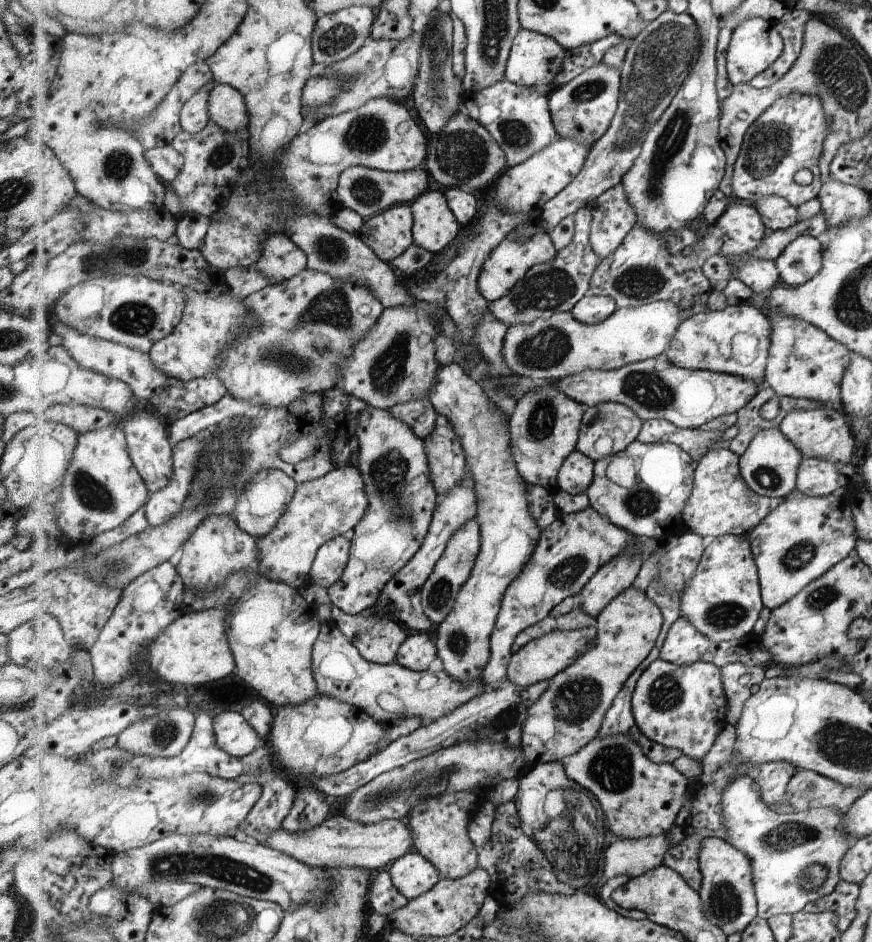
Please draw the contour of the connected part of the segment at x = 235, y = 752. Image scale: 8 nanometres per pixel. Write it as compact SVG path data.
M223 711L215 717L215 736L217 746L234 757L246 757L257 747L263 747L264 741L257 730L247 722L242 712Z

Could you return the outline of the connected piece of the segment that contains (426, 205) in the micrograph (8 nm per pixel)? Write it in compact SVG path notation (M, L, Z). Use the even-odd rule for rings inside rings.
M444 190L427 191L411 203L411 208L414 211L415 220L415 245L422 246L425 250L430 250L436 256L455 243L463 227L459 224L455 214L453 214Z

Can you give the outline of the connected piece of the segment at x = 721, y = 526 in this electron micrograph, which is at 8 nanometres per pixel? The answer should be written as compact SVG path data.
M729 446L711 449L696 463L695 484L690 500L682 512L685 530L713 540L725 535L748 537L786 498L764 497L745 482L741 474L741 457Z

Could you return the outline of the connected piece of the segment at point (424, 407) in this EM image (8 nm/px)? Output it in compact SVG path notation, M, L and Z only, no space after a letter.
M412 400L403 404L395 405L390 409L395 418L403 420L413 428L419 438L425 439L429 434L435 432L439 412L430 400Z

